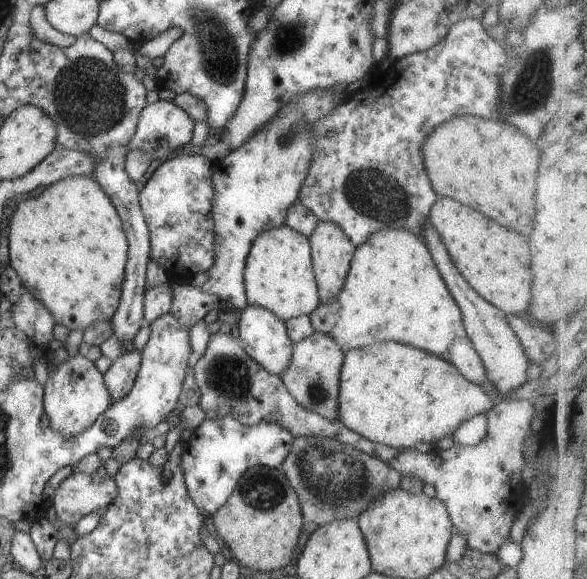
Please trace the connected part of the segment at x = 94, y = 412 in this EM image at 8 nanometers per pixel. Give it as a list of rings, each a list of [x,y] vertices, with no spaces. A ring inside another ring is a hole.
[[[81,354],[68,356],[59,365],[47,361],[47,382],[43,392],[44,411],[49,417],[51,429],[65,437],[75,437],[82,431],[87,431],[111,405],[104,375],[97,369],[95,362]]]

